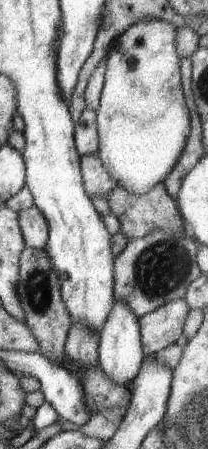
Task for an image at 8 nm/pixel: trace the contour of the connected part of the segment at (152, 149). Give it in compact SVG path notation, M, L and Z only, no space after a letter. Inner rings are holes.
M160 19L130 25L110 46L106 57L104 86L97 114L97 155L108 176L118 186L144 196L154 186L165 182L184 152L191 132L191 118L182 92L180 56L176 52L176 26Z

